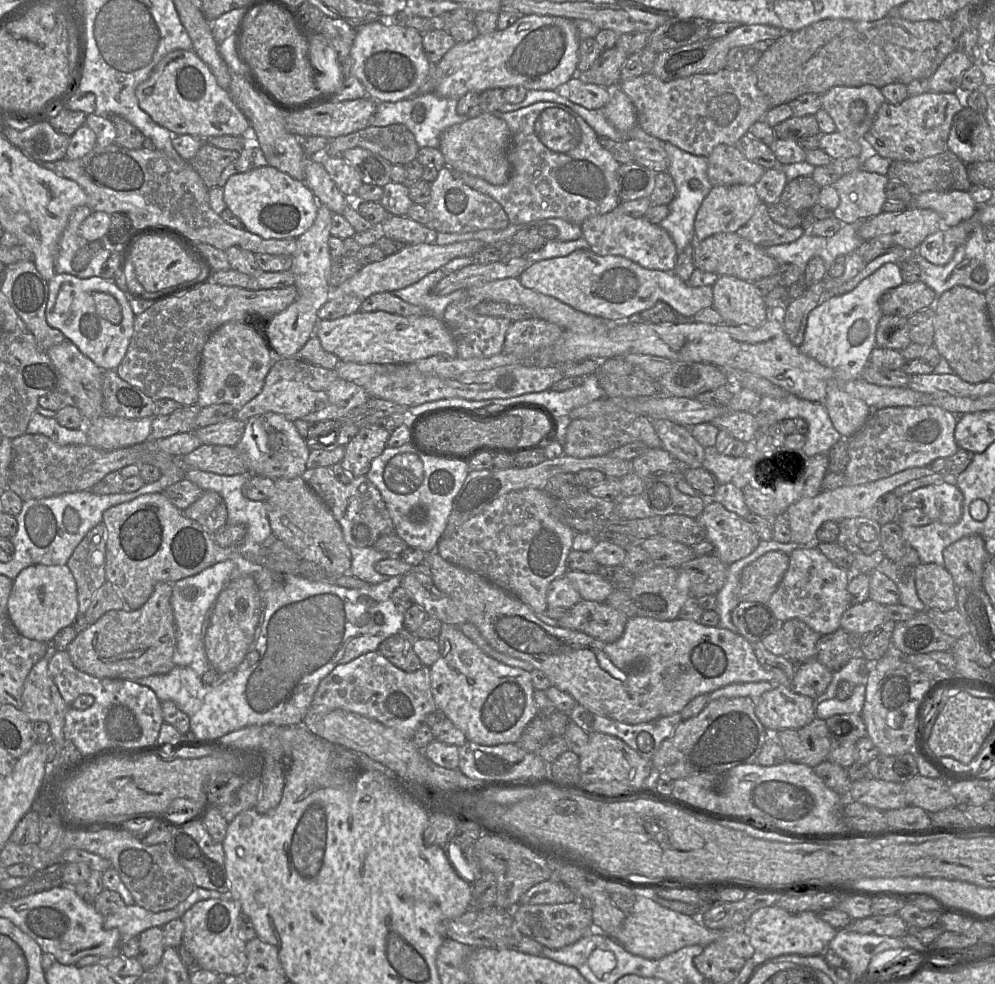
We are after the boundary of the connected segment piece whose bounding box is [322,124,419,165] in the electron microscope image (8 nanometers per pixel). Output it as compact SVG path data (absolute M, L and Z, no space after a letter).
M392 124L384 127L369 126L362 130L350 133L345 136L340 136L334 139L330 139L328 142L323 156L342 156L342 154L355 147L361 147L376 154L379 154L392 165L400 164L405 165L408 162L414 160L417 157L419 146L415 140L413 133L402 124Z

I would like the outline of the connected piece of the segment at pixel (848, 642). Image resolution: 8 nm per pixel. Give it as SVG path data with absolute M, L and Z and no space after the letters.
M841 627L822 635L817 643L815 659L832 672L839 671L852 658L863 658L862 638L863 636Z

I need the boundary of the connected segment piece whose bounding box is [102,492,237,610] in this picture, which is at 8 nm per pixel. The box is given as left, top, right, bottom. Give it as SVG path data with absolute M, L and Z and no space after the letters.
M163 493L141 495L103 512L107 529L105 577L120 593L126 608L142 607L159 582L175 583L237 555L237 546L221 547L199 523L187 518Z

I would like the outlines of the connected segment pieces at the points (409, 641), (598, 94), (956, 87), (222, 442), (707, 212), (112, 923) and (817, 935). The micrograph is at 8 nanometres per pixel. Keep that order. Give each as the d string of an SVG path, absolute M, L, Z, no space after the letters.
M403 628L385 639L377 651L396 667L413 672L423 666L413 649L415 640L414 633Z
M578 76L560 85L556 92L587 109L601 109L610 99L610 88L584 83Z
M960 49L950 53L929 78L930 91L960 92L962 75L974 62L974 59Z
M234 417L224 422L196 428L194 434L202 444L235 447L241 439L245 422Z
M753 185L713 186L699 207L695 240L718 233L735 233L745 225L761 203Z
M196 887L192 893L171 910L152 912L137 904L125 905L115 913L105 917L106 929L117 929L120 933L120 947L132 937L152 927L163 927L168 922L180 919L195 903L208 899L230 900L229 893L219 893Z
M776 905L756 910L744 923L743 930L755 951L766 958L775 958L783 954L821 954L837 932L833 926L820 919L815 912L790 913Z

